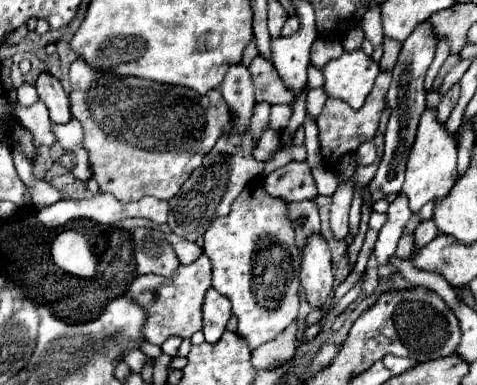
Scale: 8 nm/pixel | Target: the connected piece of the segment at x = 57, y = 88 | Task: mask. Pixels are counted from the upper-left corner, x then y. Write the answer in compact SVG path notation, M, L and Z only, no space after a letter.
M42 73L42 75L38 77L36 89L38 89L40 101L42 101L42 103L48 107L48 111L50 111L52 123L68 123L68 121L72 121L68 95L64 93L60 81L58 81L54 75Z

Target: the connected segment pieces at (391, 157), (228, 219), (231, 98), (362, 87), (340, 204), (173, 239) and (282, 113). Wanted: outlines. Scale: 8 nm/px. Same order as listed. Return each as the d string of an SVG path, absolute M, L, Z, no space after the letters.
M420 23L414 33L404 41L402 51L398 55L396 67L394 67L394 79L388 91L388 107L392 109L390 115L390 123L388 123L388 131L386 131L386 151L384 151L384 159L378 167L376 177L370 181L368 191L370 191L370 203L376 203L380 199L386 199L390 193L398 195L404 183L404 171L406 171L406 159L410 155L410 149L414 145L414 137L416 137L416 129L418 129L418 121L420 115L426 109L426 93L424 93L424 77L426 71L434 59L434 51L436 51L436 37L432 37L432 29L428 29L428 23Z
M248 185L244 193L232 203L232 211L226 217L218 217L208 233L204 233L204 253L214 265L214 289L230 299L232 313L238 317L236 333L248 343L250 351L262 343L272 341L282 333L298 315L298 289L300 289L300 251L292 241L292 225L284 213L286 201L270 197L262 185Z
M232 65L232 69L228 69L228 73L226 73L226 79L220 85L220 89L224 93L226 103L232 109L234 119L236 119L236 131L240 135L244 135L250 125L252 109L256 105L248 69L244 65Z
M362 49L344 51L342 57L324 65L326 91L330 97L340 97L352 109L360 109L372 91L374 79L380 73L380 65L372 61Z
M346 183L346 185L340 185L332 197L330 227L336 241L342 241L348 235L348 211L350 211L352 193L354 193L354 185Z
M172 233L166 235L166 239L168 239L168 243L172 245L172 249L174 249L178 261L180 261L182 265L188 265L188 263L196 261L196 259L202 255L202 249L198 249L196 243L184 241L182 237L176 237L176 235L172 235Z
M274 105L270 113L270 127L274 131L284 131L292 117L292 105Z

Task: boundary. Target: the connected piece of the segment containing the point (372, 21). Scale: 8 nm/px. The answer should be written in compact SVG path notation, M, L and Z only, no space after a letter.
M380 5L370 7L370 9L362 15L360 25L362 25L364 33L366 33L366 39L370 39L374 47L382 45L384 31L382 31L382 19L380 19Z

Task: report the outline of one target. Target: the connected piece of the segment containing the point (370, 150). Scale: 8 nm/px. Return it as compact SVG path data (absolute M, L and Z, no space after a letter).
M368 141L364 145L360 145L360 149L356 151L356 163L358 165L370 165L376 159L376 147L374 141Z

